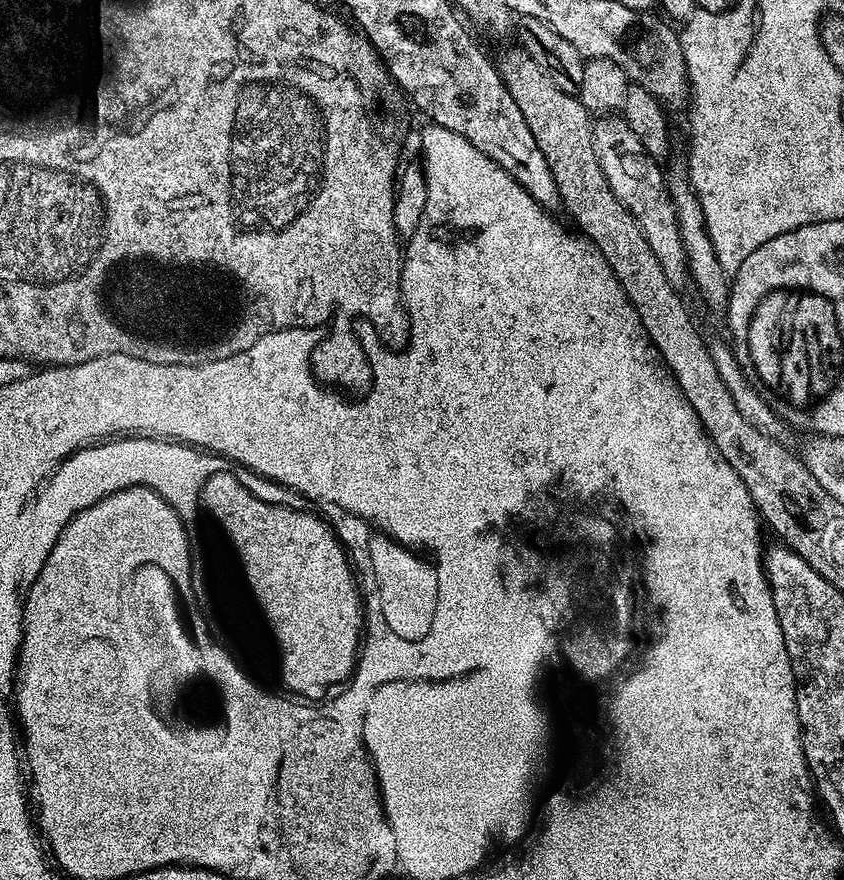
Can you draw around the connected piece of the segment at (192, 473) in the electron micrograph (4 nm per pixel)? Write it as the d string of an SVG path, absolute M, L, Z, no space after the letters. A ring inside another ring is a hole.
M126 440L116 446L104 445L102 450L86 452L76 456L58 474L58 514L79 514L104 499L134 486L146 486L165 499L176 500L187 505L194 496L200 496L204 484L202 479L202 456L196 452L160 446L154 442ZM176 480L176 484L168 484ZM176 488L176 492L168 492Z

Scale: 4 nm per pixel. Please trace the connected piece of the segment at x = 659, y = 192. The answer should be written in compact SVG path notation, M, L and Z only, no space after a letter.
M608 114L595 121L592 141L596 143L598 162L602 166L602 174L606 174L606 182L610 182L610 190L614 190L614 198L634 214L634 222L638 222L646 242L650 242L650 250L654 250L654 258L658 258L662 270L666 270L666 278L670 278L676 289L683 289L683 284L687 285L690 280L688 259L678 230L676 208L668 193L665 169L646 150L646 146L638 142L638 134L634 134L626 121L617 115Z

